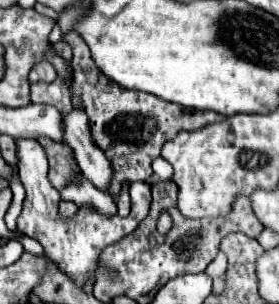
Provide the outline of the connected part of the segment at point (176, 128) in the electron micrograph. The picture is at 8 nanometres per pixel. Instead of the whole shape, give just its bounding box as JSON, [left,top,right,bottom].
[63,31,223,199]

